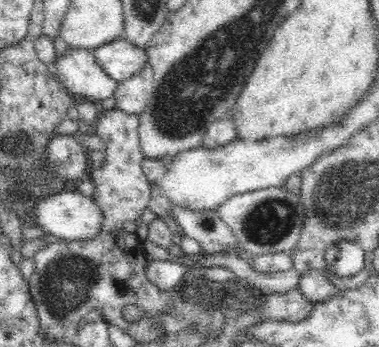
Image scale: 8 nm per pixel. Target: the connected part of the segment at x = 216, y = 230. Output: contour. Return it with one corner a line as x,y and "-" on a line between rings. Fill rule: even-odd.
172,205
170,214
181,227
182,235
199,242
205,253
238,256
240,250
238,240
215,210
192,212

